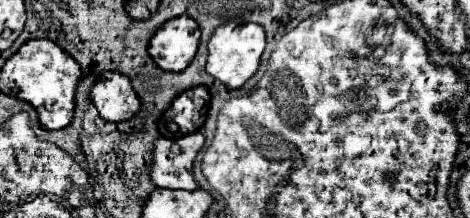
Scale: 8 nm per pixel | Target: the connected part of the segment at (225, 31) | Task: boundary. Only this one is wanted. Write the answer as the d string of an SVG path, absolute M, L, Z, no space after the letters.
M226 22L222 26L218 26L210 40L208 40L208 62L206 62L206 70L210 76L214 76L216 80L224 82L228 88L240 88L250 76L254 76L254 72L258 70L260 64L260 56L264 52L266 46L266 34L264 28L256 22L248 22L248 24L236 24L236 22Z

